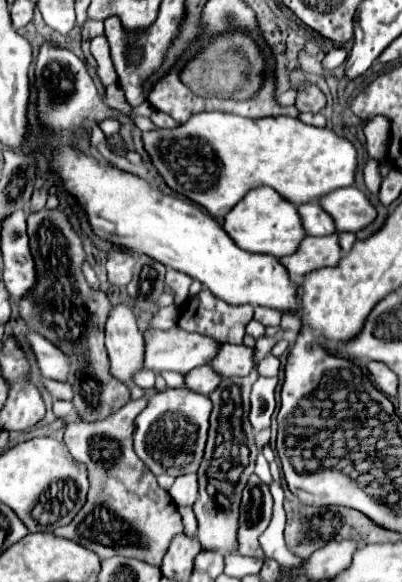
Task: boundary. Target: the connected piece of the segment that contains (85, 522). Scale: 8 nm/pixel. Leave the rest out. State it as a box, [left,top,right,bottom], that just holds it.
[54,388,184,566]

